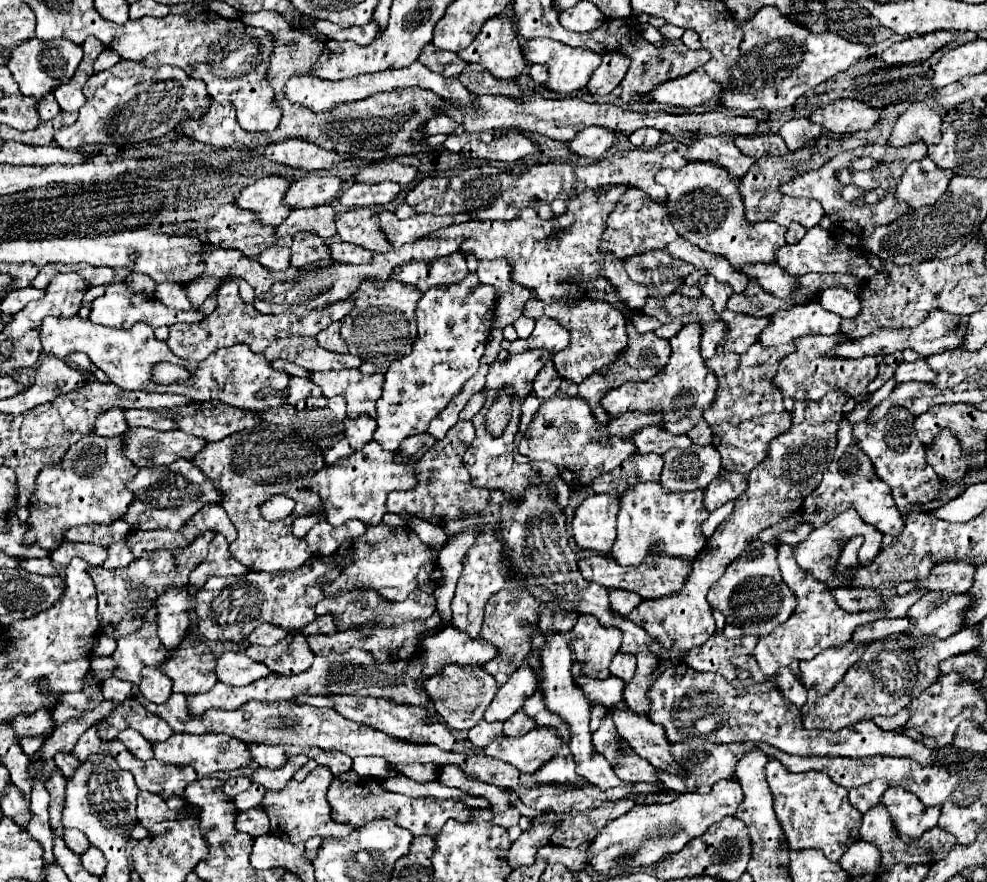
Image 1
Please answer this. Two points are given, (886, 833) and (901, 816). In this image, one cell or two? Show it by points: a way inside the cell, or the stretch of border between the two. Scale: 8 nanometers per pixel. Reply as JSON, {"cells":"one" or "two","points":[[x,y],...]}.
{"cells":"two","points":[[881,801],[888,809],[889,817],[892,817],[897,833],[906,842],[916,841],[916,838],[919,838],[926,830],[932,829],[937,825]]}

